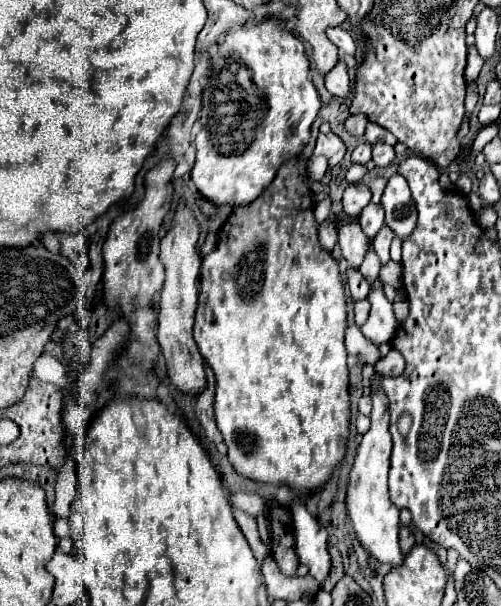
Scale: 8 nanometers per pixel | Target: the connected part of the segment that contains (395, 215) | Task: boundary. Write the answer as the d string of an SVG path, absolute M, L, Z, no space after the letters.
M393 174L387 180L385 192L381 196L381 204L385 208L385 224L403 240L409 236L417 222L415 204L411 200L411 192L403 176Z

